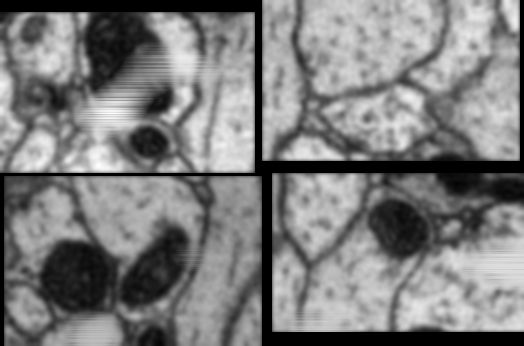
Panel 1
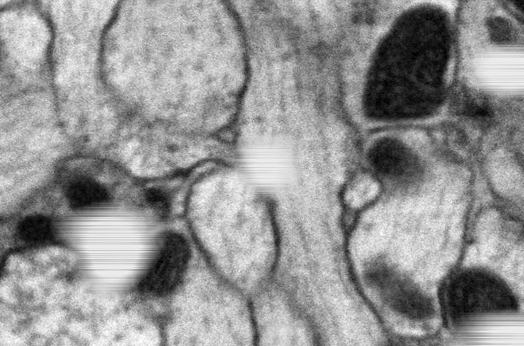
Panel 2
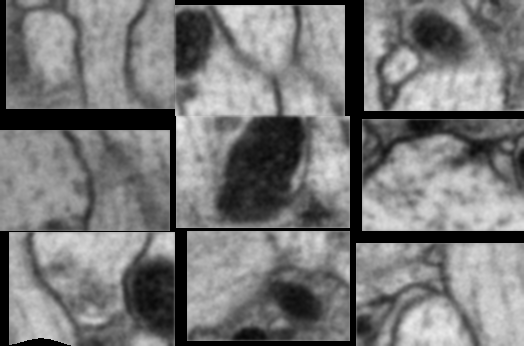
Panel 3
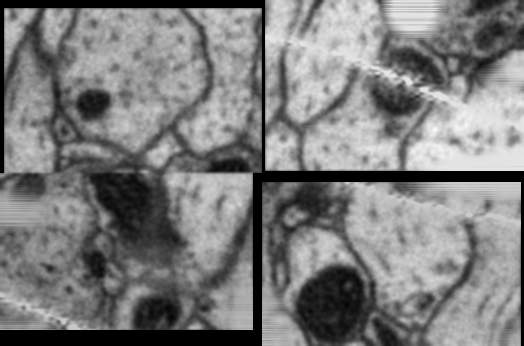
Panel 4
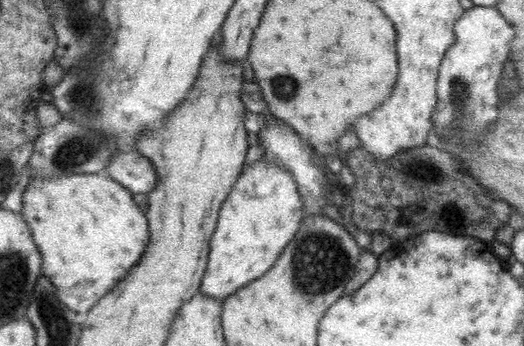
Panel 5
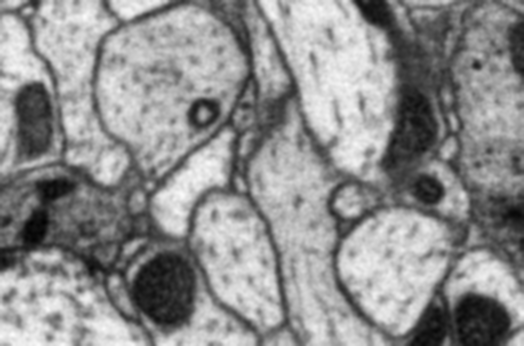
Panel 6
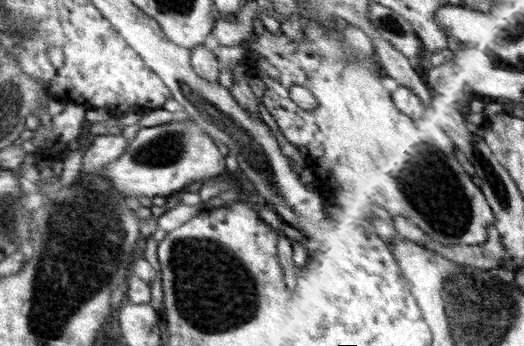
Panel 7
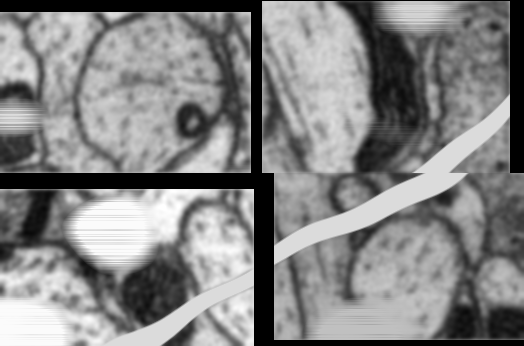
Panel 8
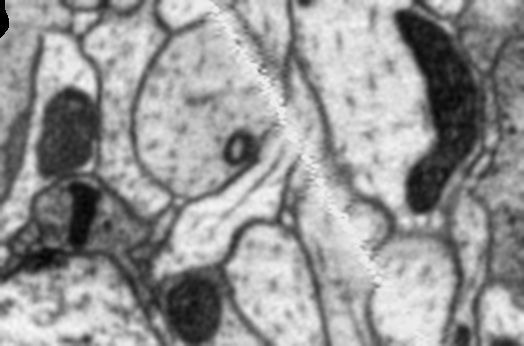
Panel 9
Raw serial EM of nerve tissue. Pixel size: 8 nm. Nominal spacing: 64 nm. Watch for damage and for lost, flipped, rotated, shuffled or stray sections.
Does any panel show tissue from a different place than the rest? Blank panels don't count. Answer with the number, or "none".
7

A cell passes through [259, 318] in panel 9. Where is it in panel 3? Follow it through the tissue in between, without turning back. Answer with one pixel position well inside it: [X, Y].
[434, 345]

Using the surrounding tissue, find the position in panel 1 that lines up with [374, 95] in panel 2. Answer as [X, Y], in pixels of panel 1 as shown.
[160, 88]

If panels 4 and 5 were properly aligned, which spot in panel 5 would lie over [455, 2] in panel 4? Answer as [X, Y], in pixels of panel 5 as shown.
[374, 178]

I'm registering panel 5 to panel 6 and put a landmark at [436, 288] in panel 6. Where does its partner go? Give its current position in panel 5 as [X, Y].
[44, 258]

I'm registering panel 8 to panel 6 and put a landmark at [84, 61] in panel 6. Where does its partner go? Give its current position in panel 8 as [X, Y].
[75, 58]

